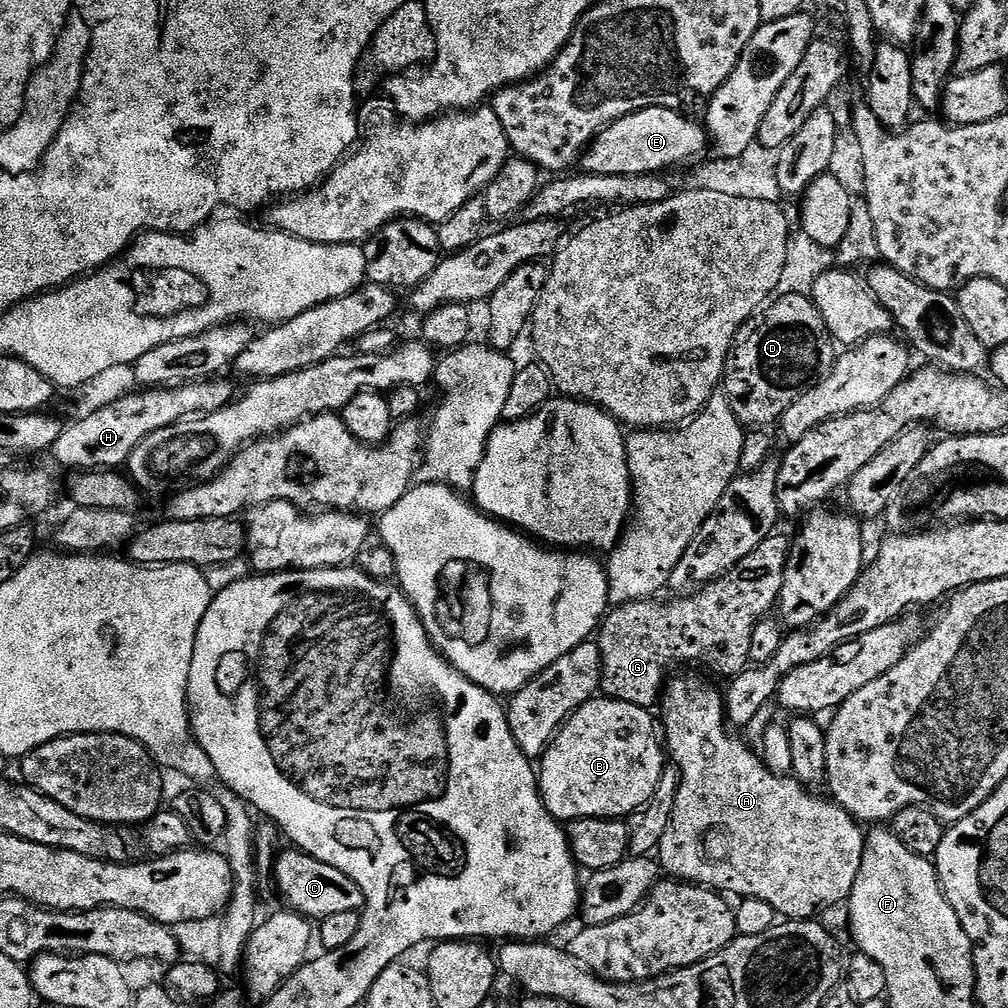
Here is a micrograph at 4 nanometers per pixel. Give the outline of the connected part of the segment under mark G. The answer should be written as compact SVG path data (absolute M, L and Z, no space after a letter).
M780 535L767 536L738 566L691 594L672 598L676 600L649 598L615 605L598 629L603 695L652 710L662 695L671 664L705 664L723 678L749 667L754 626L780 599L790 547L789 537Z

